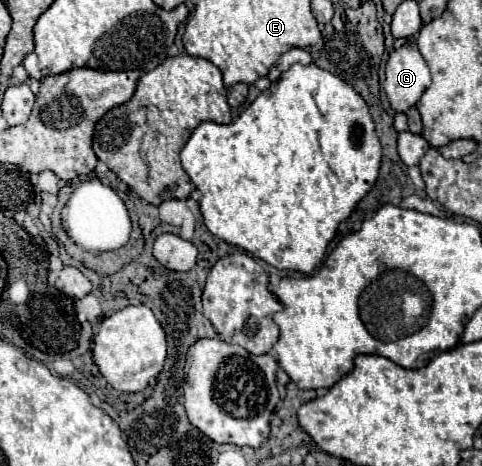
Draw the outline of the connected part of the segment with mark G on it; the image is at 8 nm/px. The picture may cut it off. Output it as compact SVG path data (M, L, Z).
M408 41L390 53L390 59L386 63L384 91L388 95L390 107L396 113L406 113L410 107L414 107L430 83L430 69L424 63L414 41Z

